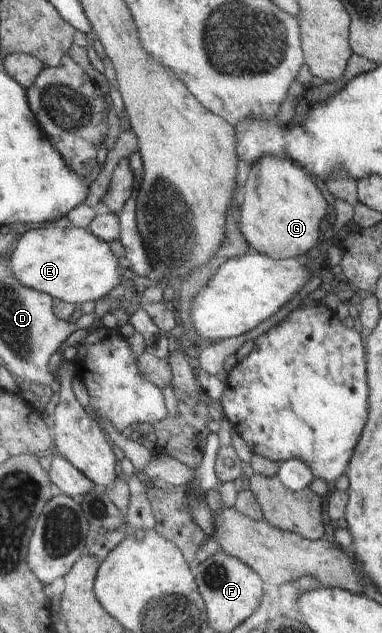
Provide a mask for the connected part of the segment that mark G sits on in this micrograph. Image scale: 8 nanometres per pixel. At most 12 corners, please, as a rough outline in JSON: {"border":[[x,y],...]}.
{"border":[[246,167],[241,231],[273,259],[317,245],[327,203],[303,167]]}

